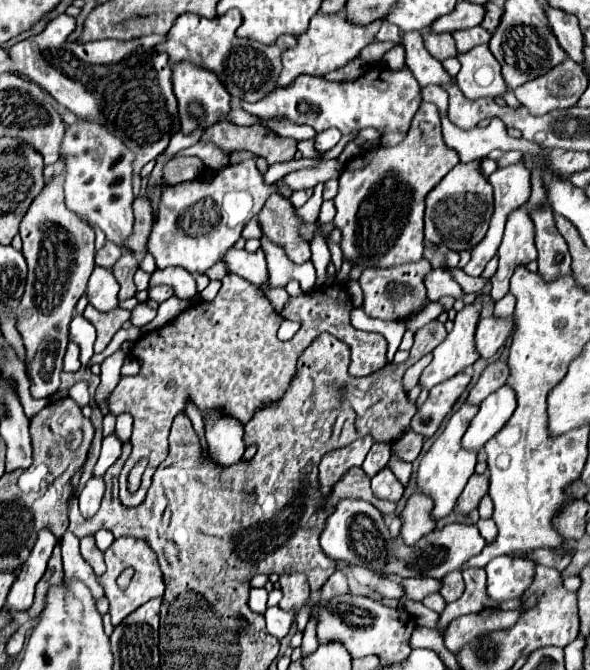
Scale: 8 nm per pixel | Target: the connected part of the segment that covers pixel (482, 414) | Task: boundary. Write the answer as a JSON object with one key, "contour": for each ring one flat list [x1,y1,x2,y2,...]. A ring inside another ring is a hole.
{"contour":[[508,385,488,395,480,403,476,417,470,421,470,427,462,437,462,447,468,451,480,451,486,445,486,441,492,439,502,429,504,423,508,423,514,409,516,395]]}

